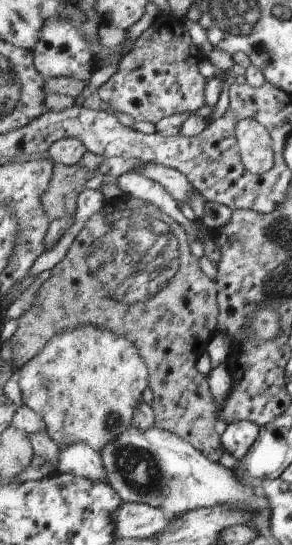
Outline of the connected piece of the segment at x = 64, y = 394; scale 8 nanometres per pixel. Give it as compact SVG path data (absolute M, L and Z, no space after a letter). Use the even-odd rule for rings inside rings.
M87 324L57 334L37 358L18 370L16 377L25 404L43 416L47 422L47 432L60 449L65 450L78 442L88 442L93 448L102 451L134 427L137 407L144 402L143 392L149 388L150 374L151 368L143 352L131 339Z

